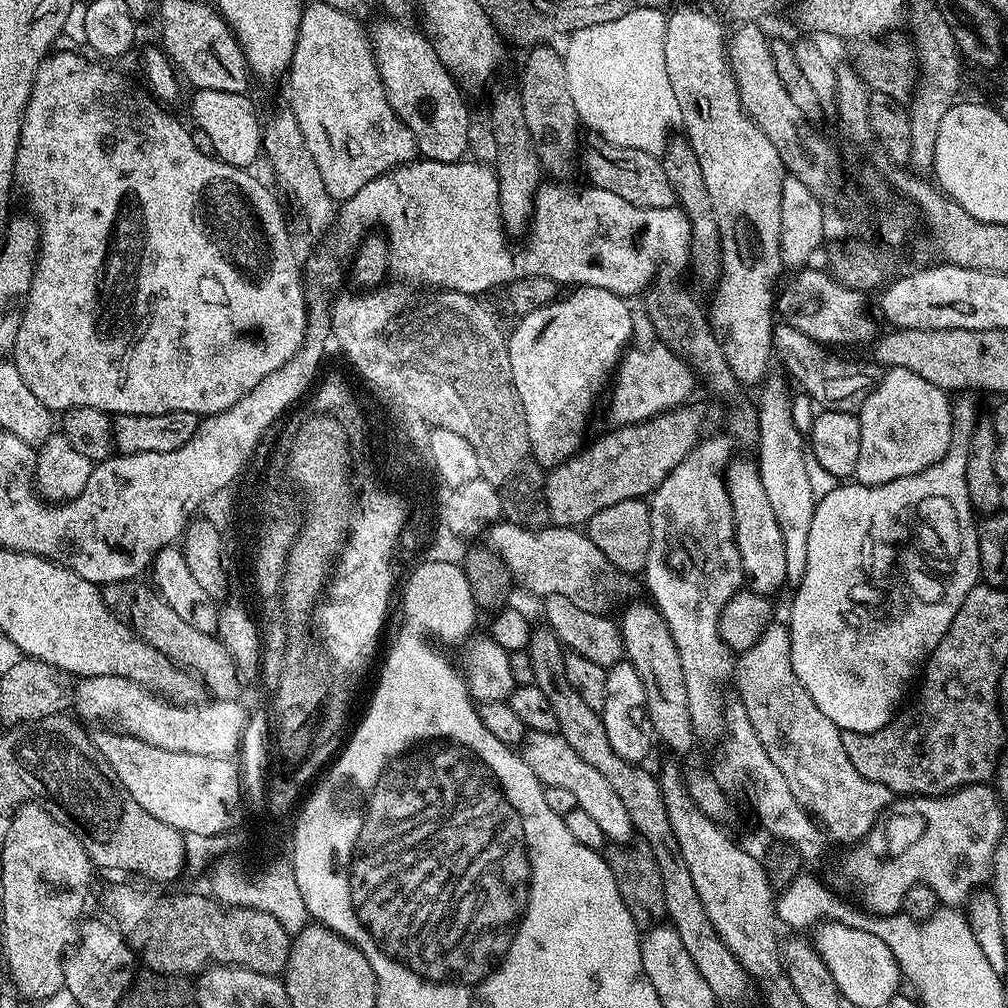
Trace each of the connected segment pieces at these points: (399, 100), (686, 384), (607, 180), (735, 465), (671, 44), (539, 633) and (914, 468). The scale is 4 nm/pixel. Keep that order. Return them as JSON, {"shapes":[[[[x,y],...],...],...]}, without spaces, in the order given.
{"shapes":[[[[399,23],[388,25],[374,36],[376,65],[384,88],[388,92],[388,101],[398,118],[414,134],[419,155],[425,160],[454,164],[465,159],[464,151],[468,148],[468,114],[470,108],[464,101],[464,93],[457,77],[438,58],[431,39],[423,32],[411,32],[408,28],[399,28]]],[[[656,342],[653,345],[653,348],[633,347],[625,351],[615,369],[610,384],[612,401],[608,404],[613,425],[642,424],[645,420],[681,407],[691,397],[688,395],[692,392],[692,380],[694,381],[692,368],[663,344]]],[[[595,134],[587,138],[588,145],[580,160],[584,163],[587,183],[591,187],[610,190],[610,194],[618,194],[618,198],[630,202],[635,208],[670,208],[676,204],[676,195],[666,178],[664,165],[657,157],[642,150],[619,148]]],[[[733,458],[728,461],[722,477],[732,507],[736,545],[744,571],[743,587],[759,596],[775,597],[775,592],[788,584],[786,549],[782,543],[782,530],[778,530],[774,510],[766,499],[766,489],[762,487],[757,461]]],[[[676,8],[673,12],[670,12],[668,25],[666,26],[666,74],[670,74],[670,87],[674,89],[674,98],[678,98],[678,110],[682,110],[682,118],[680,119],[682,132],[688,135],[685,136],[686,142],[692,147],[694,154],[698,158],[698,166],[702,166],[702,178],[706,178],[706,191],[710,194],[710,206],[714,210],[714,222],[718,222],[721,273],[720,283],[714,290],[716,292],[716,301],[712,304],[712,312],[710,308],[710,323],[714,334],[720,340],[726,362],[730,362],[730,370],[734,374],[736,381],[742,386],[756,383],[759,385],[765,379],[763,376],[768,372],[768,359],[773,359],[774,356],[772,346],[774,292],[772,296],[772,286],[776,282],[776,275],[779,274],[780,270],[782,271],[779,248],[779,211],[782,205],[783,180],[786,177],[784,163],[778,154],[778,150],[774,150],[774,145],[770,142],[770,138],[766,138],[766,134],[762,134],[762,130],[758,130],[758,126],[754,121],[744,113],[744,106],[740,101],[740,86],[736,82],[736,75],[732,69],[730,48],[726,43],[726,38],[724,42],[724,28],[714,17],[707,16],[706,13],[699,12],[696,8]]],[[[547,626],[533,627],[526,651],[534,668],[534,684],[538,690],[542,690],[542,694],[546,694],[550,706],[554,706],[554,715],[558,717],[558,726],[560,727],[559,736],[568,743],[570,750],[574,750],[574,754],[578,754],[578,758],[582,758],[582,762],[594,766],[594,770],[598,770],[598,774],[602,774],[606,778],[606,782],[610,782],[610,786],[614,786],[614,794],[618,794],[618,798],[622,798],[622,806],[626,806],[626,814],[630,814],[633,829],[638,833],[638,836],[641,836],[648,843],[649,849],[647,848],[647,851],[658,866],[658,874],[662,874],[662,891],[666,894],[666,910],[668,911],[666,920],[671,931],[676,932],[678,938],[682,938],[682,946],[686,950],[686,954],[690,954],[694,966],[698,966],[698,974],[702,974],[702,978],[706,978],[706,986],[710,986],[717,1001],[721,1005],[742,1003],[748,996],[750,977],[742,965],[736,961],[734,954],[730,954],[730,950],[722,942],[718,930],[714,930],[714,922],[710,922],[710,917],[706,914],[706,906],[702,906],[702,898],[698,898],[698,889],[694,887],[694,882],[690,878],[690,870],[686,866],[686,861],[682,859],[682,850],[678,850],[678,838],[674,838],[670,818],[666,818],[666,802],[662,798],[659,779],[653,773],[651,776],[644,769],[644,766],[630,764],[622,758],[618,758],[618,754],[614,754],[614,746],[610,746],[610,738],[606,738],[601,713],[590,710],[590,706],[586,706],[586,702],[582,702],[582,698],[578,698],[574,686],[570,686],[564,665],[566,652],[551,628]]],[[[890,368],[878,380],[866,402],[860,407],[858,417],[861,424],[861,450],[858,452],[857,468],[854,475],[857,484],[885,484],[891,480],[903,481],[909,476],[934,466],[952,441],[952,404],[949,393],[943,392],[934,382],[918,378],[910,370]]]]}

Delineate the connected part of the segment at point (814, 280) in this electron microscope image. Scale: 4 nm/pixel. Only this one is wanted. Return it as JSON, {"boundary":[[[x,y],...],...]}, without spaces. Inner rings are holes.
{"boundary":[[[804,266],[795,274],[788,292],[779,293],[778,316],[783,323],[802,330],[817,344],[840,344],[848,336],[848,331],[856,324],[856,315],[860,312],[861,293],[850,290],[845,284],[839,284],[835,276],[827,271],[819,272],[813,266]]]}

